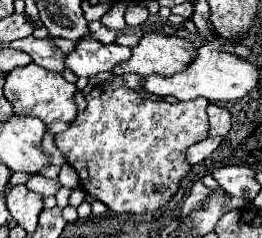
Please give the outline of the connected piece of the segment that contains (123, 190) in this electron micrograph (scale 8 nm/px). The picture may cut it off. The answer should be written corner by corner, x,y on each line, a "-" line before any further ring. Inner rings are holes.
118,81
98,83
86,95
86,101
88,107
76,117
76,121
72,121
66,131
54,137
56,147
66,155
68,163
76,169
84,191
100,199
116,213
148,213
164,207
172,199
174,191
180,189
180,183
192,169
192,165
184,157
186,149
208,137
208,115
206,115
208,101
194,99
170,105
164,101
144,99
136,91
128,89
124,83
-
94,135
124,135
124,139
116,139
116,143
112,145
108,143
100,145
102,141
96,139

